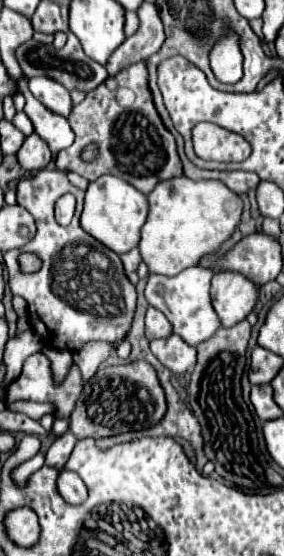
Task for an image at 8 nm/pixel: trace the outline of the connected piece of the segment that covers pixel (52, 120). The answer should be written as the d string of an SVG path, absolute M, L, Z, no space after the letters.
M28 88L20 90L20 92L26 98L24 112L32 120L34 132L42 140L46 140L46 144L52 150L52 154L58 154L60 150L68 148L74 142L74 132L72 132L68 120L64 116L58 116L58 114L50 112L48 108L44 108L44 104L40 104L38 100L34 100L34 96L30 96Z

